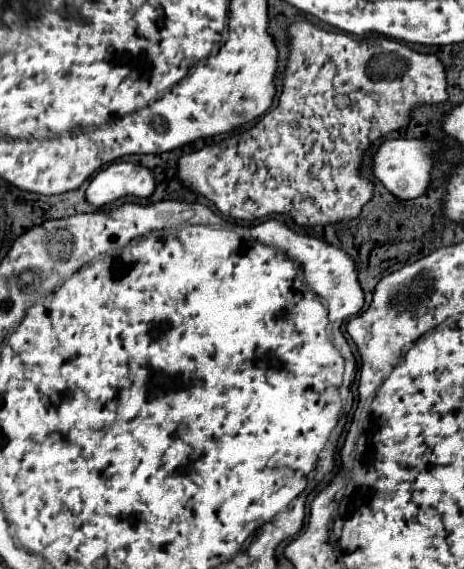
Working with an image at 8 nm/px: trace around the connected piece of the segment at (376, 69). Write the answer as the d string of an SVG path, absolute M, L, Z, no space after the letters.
M297 20L289 26L289 58L279 104L265 112L251 128L241 130L241 134L181 156L175 176L185 188L211 198L217 210L231 218L253 222L271 214L287 214L299 226L349 222L361 214L361 208L373 198L375 190L373 182L361 176L365 150L389 132L407 128L415 106L443 100L447 100L445 66L435 54L415 52L407 44L383 36L363 40Z

